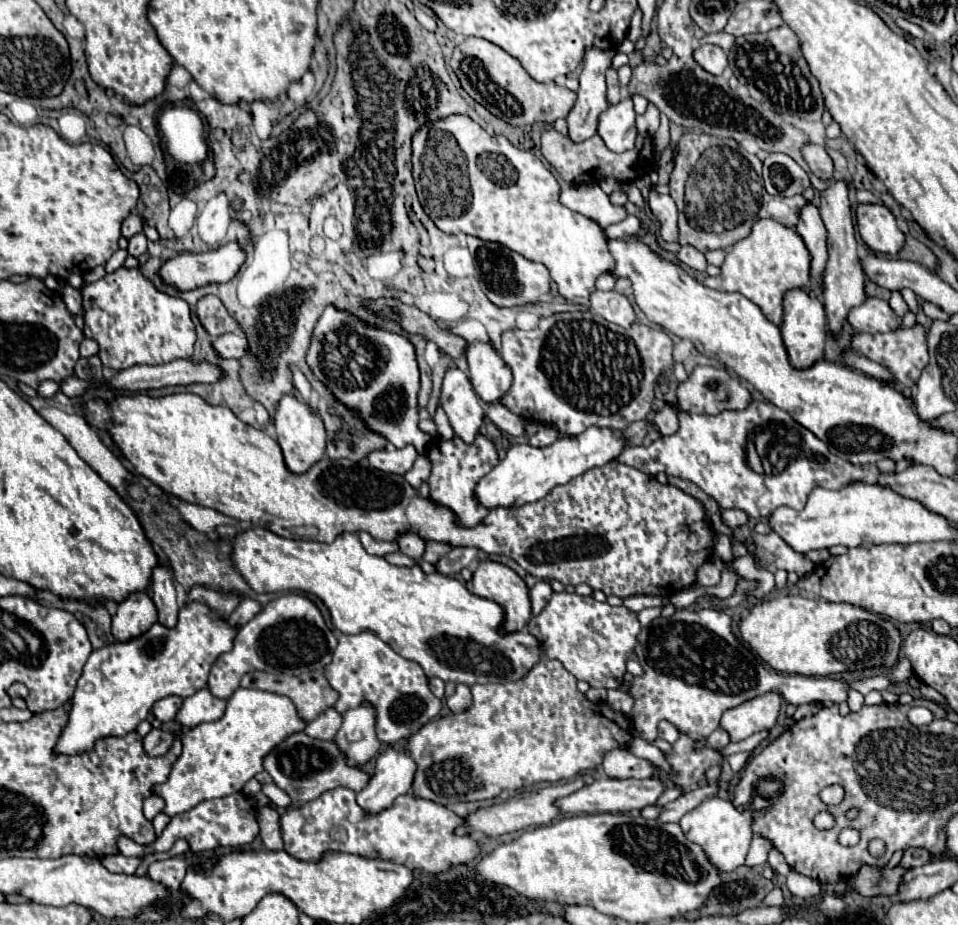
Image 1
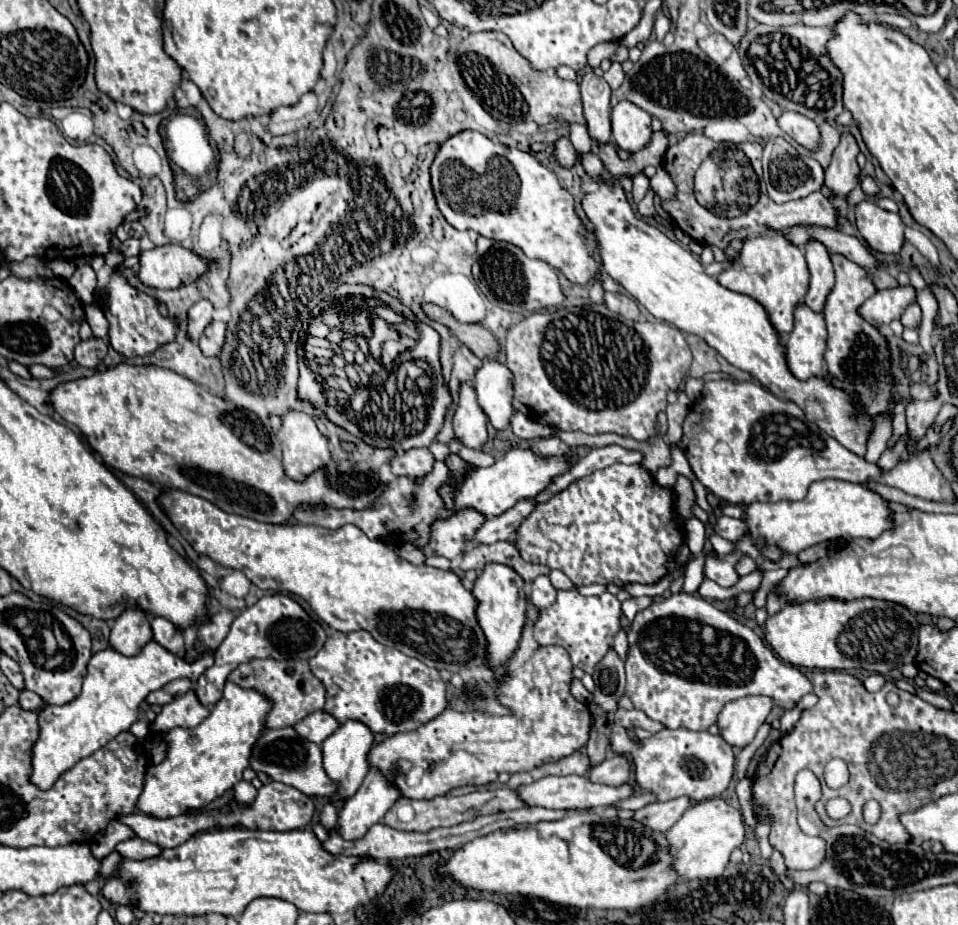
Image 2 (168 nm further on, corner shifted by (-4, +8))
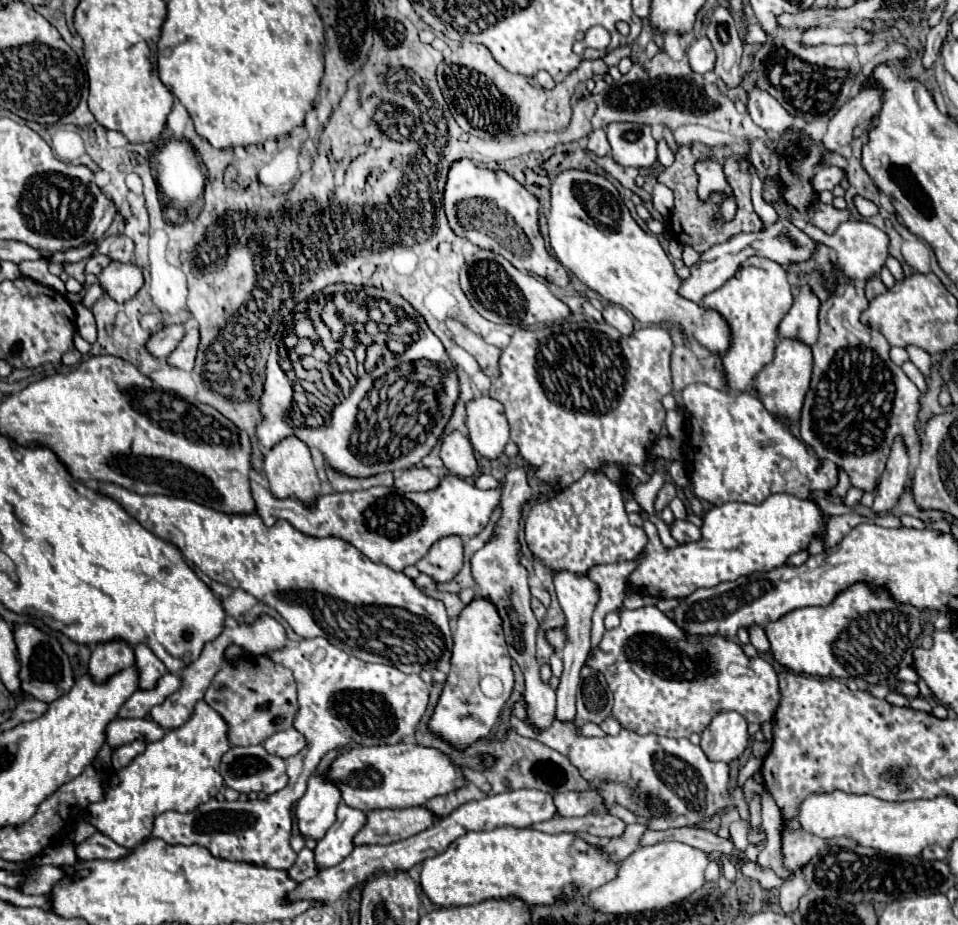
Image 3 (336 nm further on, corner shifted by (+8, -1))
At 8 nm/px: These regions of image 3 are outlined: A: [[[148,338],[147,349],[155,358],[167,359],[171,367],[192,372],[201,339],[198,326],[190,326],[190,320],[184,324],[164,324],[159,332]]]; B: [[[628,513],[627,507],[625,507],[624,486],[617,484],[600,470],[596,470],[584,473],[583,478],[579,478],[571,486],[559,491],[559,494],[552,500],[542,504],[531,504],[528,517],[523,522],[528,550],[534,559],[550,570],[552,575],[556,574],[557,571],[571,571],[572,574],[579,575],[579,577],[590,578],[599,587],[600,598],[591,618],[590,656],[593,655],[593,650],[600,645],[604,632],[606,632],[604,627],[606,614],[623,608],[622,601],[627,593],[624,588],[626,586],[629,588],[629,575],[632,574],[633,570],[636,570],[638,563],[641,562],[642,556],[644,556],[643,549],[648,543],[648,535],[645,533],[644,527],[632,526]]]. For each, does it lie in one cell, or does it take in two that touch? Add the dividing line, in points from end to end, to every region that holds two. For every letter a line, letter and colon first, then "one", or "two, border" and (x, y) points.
A: two, border (184, 324), (184, 335), (167, 358)
B: two, border (642, 551), (635, 556), (626, 557), (620, 561), (595, 565), (587, 573), (587, 577)

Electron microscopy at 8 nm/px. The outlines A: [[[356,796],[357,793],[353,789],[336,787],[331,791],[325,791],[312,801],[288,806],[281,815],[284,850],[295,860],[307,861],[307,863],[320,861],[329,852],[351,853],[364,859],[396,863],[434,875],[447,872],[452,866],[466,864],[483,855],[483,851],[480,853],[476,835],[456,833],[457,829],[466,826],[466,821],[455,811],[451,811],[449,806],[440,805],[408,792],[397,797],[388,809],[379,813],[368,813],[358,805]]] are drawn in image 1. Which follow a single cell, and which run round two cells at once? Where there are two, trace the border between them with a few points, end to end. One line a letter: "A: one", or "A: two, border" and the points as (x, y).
A: one

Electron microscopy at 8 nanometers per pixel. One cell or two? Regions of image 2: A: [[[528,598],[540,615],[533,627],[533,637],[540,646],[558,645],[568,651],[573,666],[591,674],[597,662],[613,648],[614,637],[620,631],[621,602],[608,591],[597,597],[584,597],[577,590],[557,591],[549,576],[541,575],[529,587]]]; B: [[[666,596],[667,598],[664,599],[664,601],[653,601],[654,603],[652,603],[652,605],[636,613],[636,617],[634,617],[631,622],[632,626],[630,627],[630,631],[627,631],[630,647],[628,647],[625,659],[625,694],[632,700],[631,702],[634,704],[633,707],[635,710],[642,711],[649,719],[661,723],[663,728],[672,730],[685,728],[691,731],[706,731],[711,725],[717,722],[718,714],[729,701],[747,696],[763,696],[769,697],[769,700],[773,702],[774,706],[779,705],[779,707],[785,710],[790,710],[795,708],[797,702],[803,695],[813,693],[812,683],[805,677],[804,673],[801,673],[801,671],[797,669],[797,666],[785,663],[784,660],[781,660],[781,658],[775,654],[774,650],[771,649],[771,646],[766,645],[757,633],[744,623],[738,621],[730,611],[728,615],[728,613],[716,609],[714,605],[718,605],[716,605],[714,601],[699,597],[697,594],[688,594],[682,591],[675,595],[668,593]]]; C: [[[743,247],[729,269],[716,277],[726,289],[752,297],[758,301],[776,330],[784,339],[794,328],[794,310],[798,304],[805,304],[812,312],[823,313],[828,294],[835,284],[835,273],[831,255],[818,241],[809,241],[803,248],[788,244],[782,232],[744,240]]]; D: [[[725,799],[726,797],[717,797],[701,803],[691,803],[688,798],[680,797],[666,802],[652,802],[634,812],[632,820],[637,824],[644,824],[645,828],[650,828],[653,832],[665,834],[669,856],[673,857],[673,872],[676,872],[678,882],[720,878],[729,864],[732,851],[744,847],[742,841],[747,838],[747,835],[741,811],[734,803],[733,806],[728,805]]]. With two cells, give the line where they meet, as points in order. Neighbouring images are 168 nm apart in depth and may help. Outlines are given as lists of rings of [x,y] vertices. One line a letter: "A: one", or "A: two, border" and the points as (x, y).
A: two, border (557, 591), (555, 600), (539, 610)
B: one
C: two, border (803, 248), (809, 273), (808, 288), (804, 295), (803, 303)
D: two, border (692, 803), (678, 819), (665, 834)

